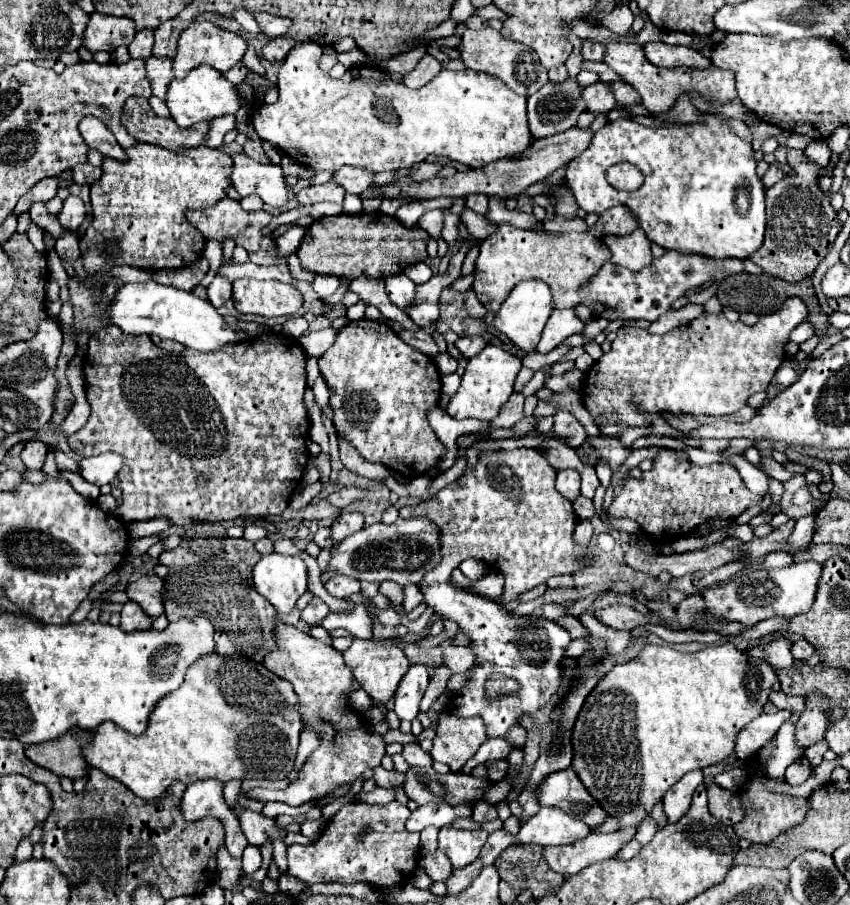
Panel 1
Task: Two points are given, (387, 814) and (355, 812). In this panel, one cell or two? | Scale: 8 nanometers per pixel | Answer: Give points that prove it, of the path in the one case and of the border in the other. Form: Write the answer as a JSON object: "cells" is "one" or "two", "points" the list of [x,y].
{"cells":"one","points":[[371,813]]}

